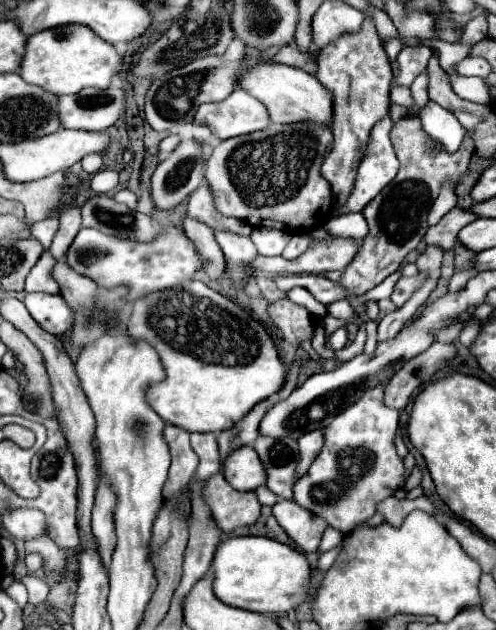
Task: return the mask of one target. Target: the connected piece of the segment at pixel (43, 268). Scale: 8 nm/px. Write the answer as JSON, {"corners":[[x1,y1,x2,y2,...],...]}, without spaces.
{"corners":[[47,252,39,258,39,262,33,266,33,270,27,276,25,282,25,292,43,292,43,294,57,294,55,288,55,280,51,278,51,268,53,268,55,260,53,256,49,256]]}

